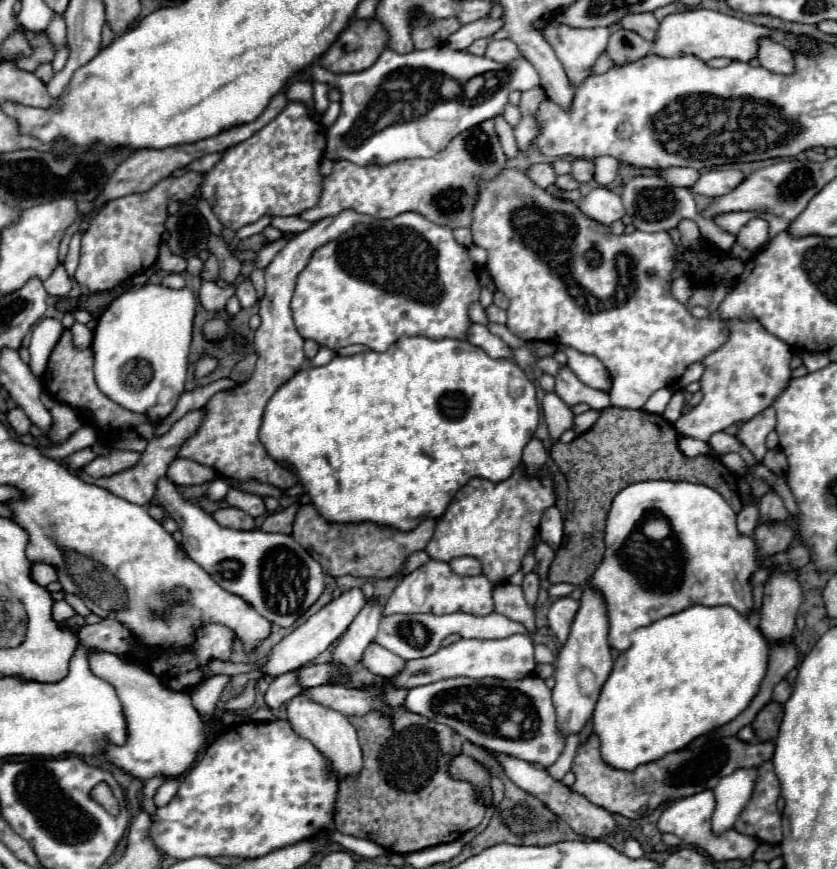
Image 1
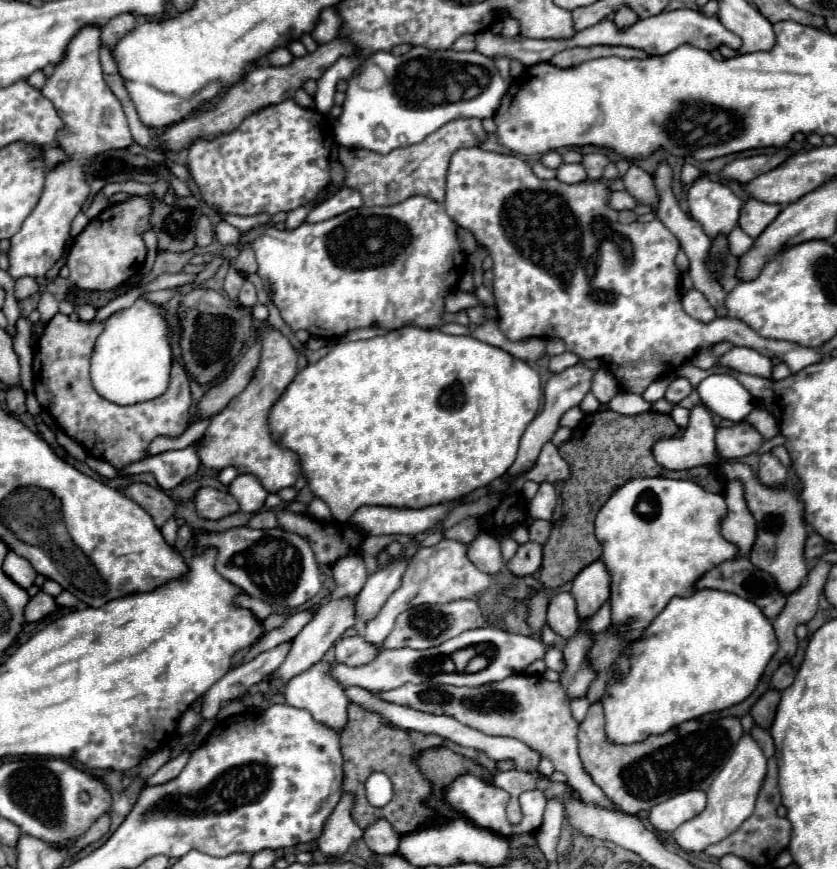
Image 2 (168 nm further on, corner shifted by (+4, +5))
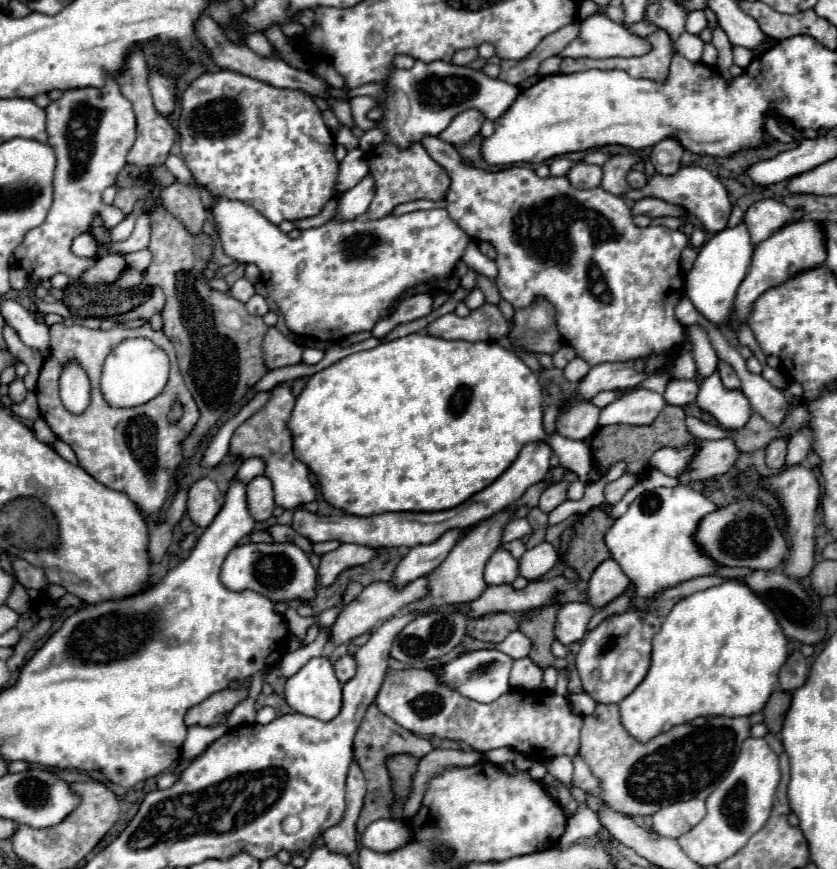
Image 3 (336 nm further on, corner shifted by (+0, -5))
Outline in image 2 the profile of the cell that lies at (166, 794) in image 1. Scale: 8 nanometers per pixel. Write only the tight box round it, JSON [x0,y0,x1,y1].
[148,750,190,786]

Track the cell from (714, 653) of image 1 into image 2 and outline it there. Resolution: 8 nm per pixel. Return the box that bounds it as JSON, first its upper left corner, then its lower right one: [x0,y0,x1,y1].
[600,588,778,742]

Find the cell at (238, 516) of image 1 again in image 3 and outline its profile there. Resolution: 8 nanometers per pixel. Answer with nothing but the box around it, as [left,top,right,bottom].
[186,478,224,528]

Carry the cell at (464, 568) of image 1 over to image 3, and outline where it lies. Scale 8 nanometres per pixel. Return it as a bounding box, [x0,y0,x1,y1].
[484,548,518,584]

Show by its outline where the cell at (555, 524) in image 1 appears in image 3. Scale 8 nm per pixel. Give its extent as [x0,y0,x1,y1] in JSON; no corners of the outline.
[538,470,578,514]

